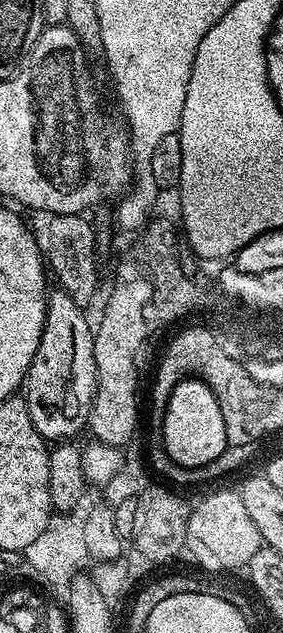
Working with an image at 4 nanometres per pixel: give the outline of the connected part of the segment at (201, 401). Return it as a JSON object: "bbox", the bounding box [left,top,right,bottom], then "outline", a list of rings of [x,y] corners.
{"bbox":[162,379,229,469],"outline":[[[189,379],[172,388],[168,406],[164,412],[162,447],[173,460],[186,469],[201,468],[218,458],[229,446],[224,426],[224,412],[220,410],[220,398],[204,381]]]}

